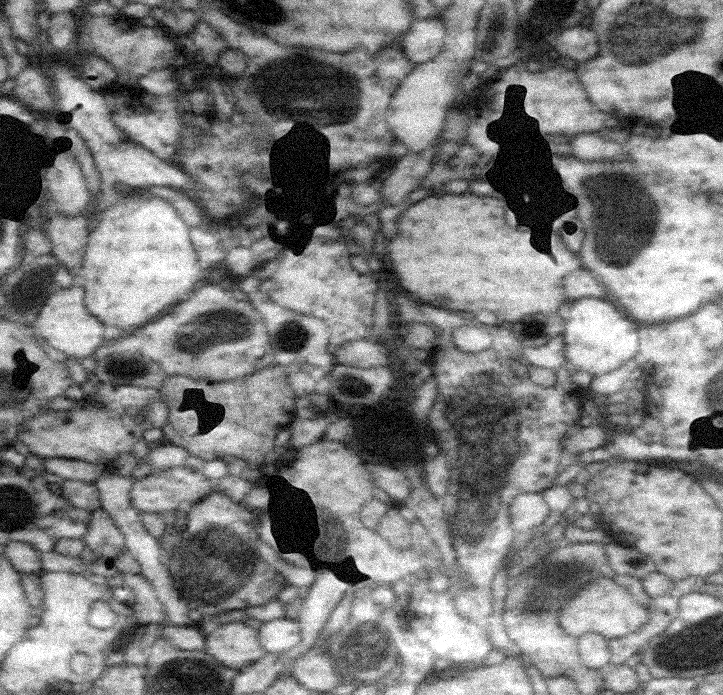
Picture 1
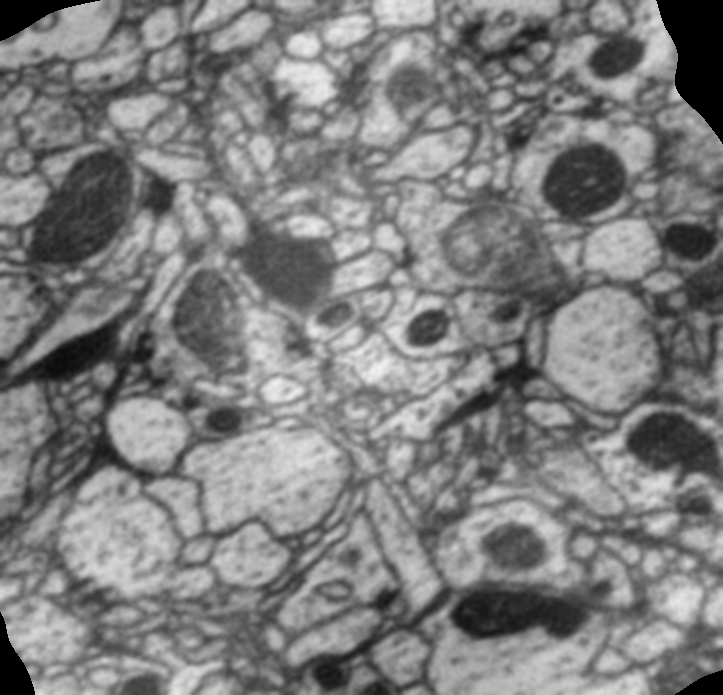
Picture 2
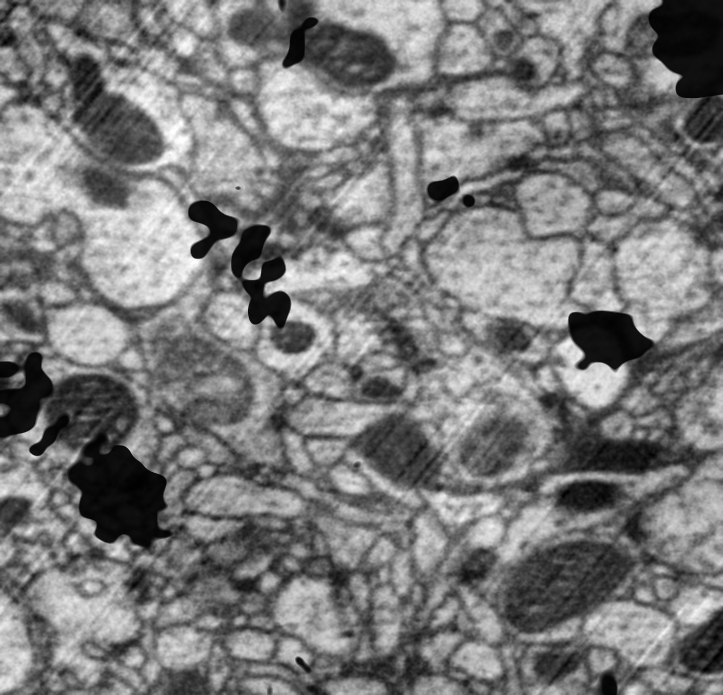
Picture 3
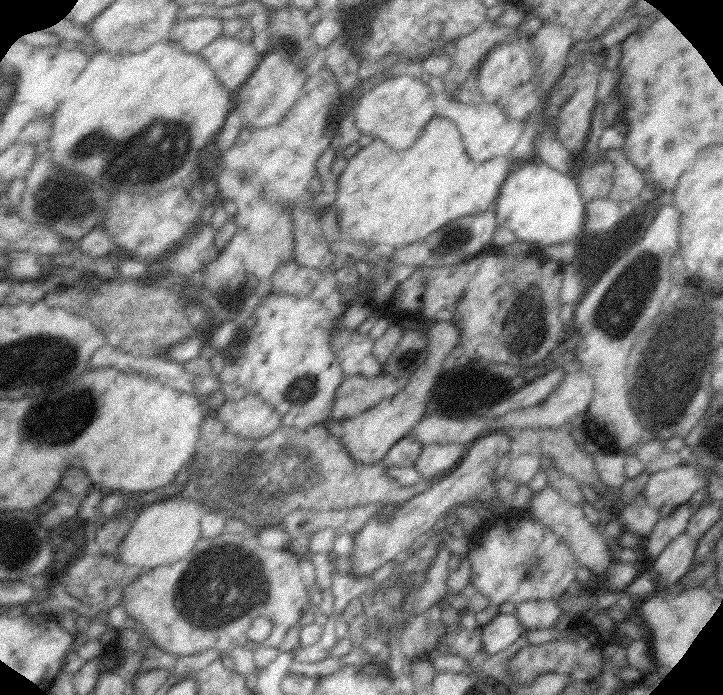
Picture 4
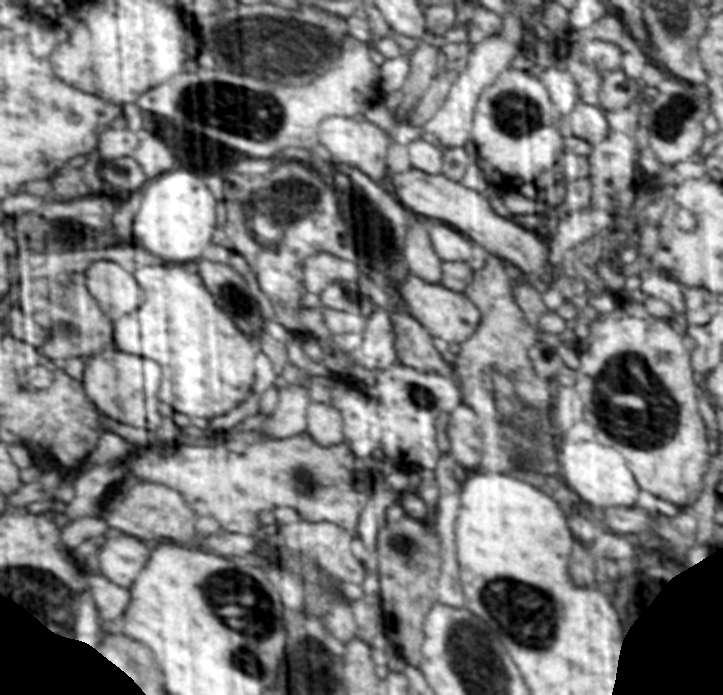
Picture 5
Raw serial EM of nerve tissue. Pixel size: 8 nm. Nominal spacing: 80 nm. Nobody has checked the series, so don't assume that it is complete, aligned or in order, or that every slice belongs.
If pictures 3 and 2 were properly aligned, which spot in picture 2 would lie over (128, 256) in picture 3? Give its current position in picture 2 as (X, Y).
(612, 336)

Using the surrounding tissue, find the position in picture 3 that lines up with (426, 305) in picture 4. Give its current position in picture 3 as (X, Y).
(437, 363)

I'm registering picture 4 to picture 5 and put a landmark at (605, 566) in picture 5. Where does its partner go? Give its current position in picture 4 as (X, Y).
(77, 510)

